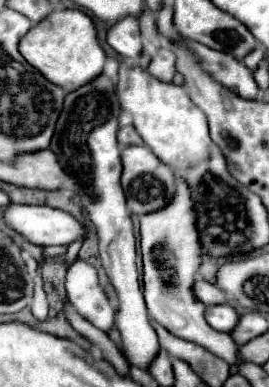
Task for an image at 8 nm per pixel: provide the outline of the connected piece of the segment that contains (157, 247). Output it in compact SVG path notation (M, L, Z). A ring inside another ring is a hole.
M178 179L178 193L166 209L140 217L140 235L144 255L144 299L148 305L150 319L160 323L172 335L206 347L210 353L224 359L226 363L236 363L238 345L234 345L228 333L214 331L210 329L210 325L206 325L206 305L202 305L192 293L194 273L198 271L202 249L198 245L198 233L194 229L190 193L182 179Z

